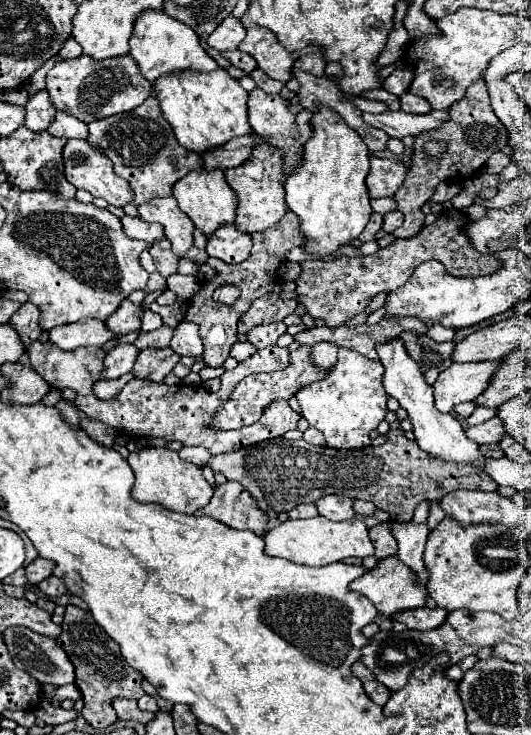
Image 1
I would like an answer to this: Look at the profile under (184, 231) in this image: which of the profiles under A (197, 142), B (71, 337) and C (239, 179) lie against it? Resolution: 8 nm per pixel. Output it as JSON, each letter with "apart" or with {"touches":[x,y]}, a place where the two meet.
{"A":"apart","B":"apart","C":"apart"}

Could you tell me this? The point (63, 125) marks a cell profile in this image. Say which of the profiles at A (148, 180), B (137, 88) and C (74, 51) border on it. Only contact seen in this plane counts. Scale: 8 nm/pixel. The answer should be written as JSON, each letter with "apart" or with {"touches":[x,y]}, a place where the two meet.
{"A":{"touches":[88,131]},"B":{"touches":[72,116]},"C":"apart"}

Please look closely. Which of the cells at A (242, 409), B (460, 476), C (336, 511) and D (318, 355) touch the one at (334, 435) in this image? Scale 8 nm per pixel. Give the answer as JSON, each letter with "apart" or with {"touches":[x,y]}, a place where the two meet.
{"A":{"touches":[311,382]},"B":{"touches":[348,448]},"C":"apart","D":{"touches":[336,360]}}

